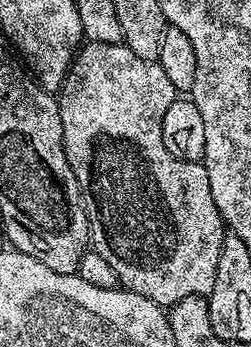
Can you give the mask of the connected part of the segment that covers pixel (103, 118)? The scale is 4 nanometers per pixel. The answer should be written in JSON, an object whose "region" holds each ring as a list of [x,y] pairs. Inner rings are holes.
{"region":[[[86,42],[73,56],[66,79],[56,96],[59,105],[59,121],[63,125],[61,144],[67,153],[67,161],[75,173],[75,181],[79,185],[81,199],[89,215],[89,242],[92,250],[97,251],[99,257],[104,257],[107,265],[111,265],[111,269],[115,269],[117,282],[124,290],[139,293],[166,309],[183,301],[183,297],[196,295],[207,297],[211,293],[215,285],[215,269],[219,266],[219,249],[223,249],[223,237],[227,233],[225,220],[222,219],[215,205],[215,197],[211,197],[211,181],[207,181],[204,162],[192,163],[183,161],[179,157],[171,157],[171,153],[167,153],[167,145],[163,145],[161,128],[163,113],[167,113],[171,101],[178,98],[178,95],[175,85],[171,85],[167,73],[163,73],[158,63],[148,63],[143,61],[143,57],[135,57],[135,53],[131,53],[131,49],[127,49],[121,43]]]}

